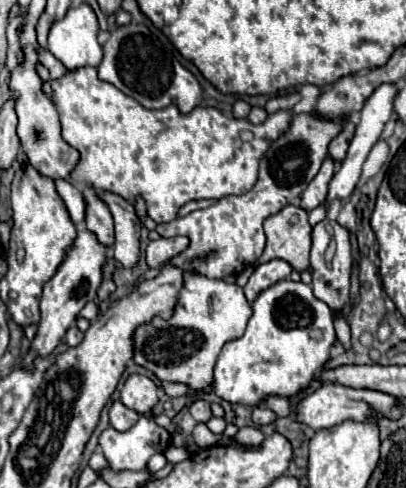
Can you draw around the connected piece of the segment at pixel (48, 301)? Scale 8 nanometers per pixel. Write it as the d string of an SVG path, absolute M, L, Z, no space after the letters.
M78 231L78 237L74 241L74 245L70 247L70 251L66 253L64 263L58 267L56 275L44 285L44 293L42 293L42 299L40 299L38 331L36 331L36 337L30 341L26 355L16 365L18 369L32 371L34 361L38 357L50 355L62 343L64 333L68 331L70 325L74 325L76 315L82 311L82 307L90 301L96 301L96 289L102 281L102 265L106 261L106 255L108 255L108 249L96 241L94 233Z

